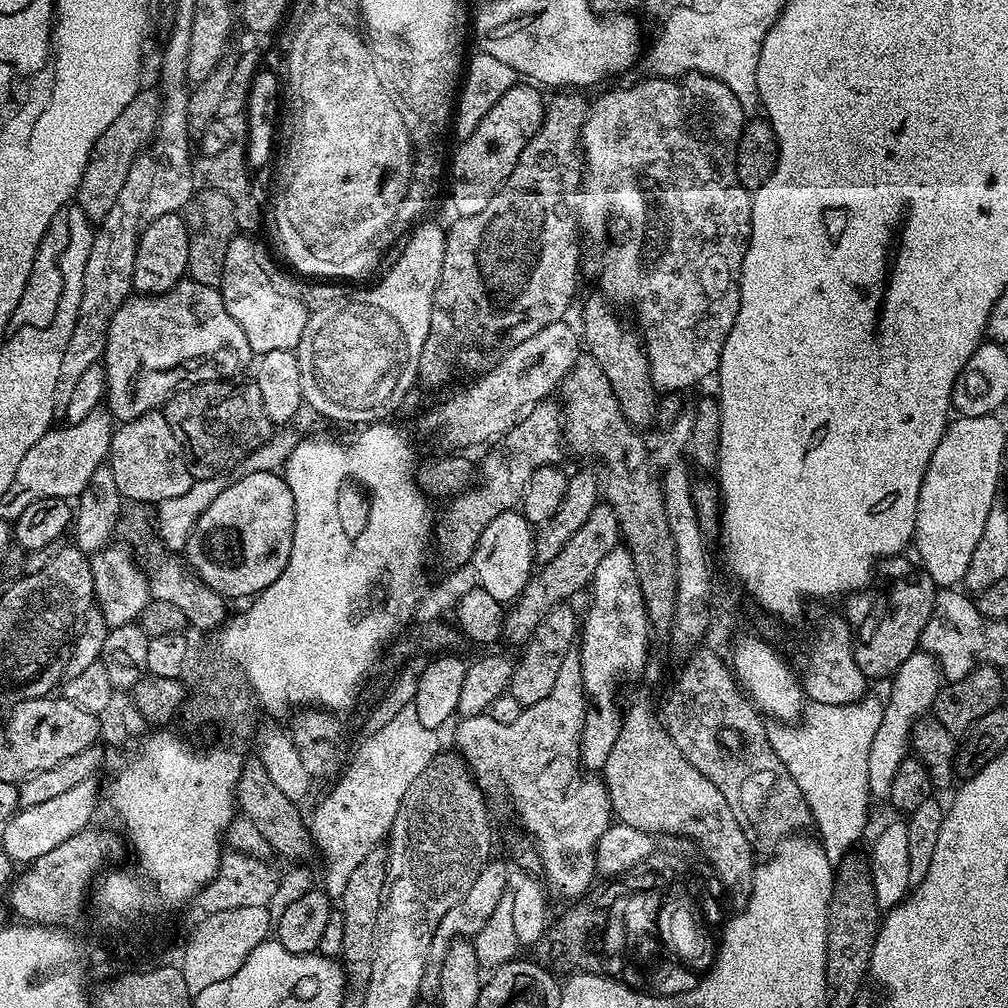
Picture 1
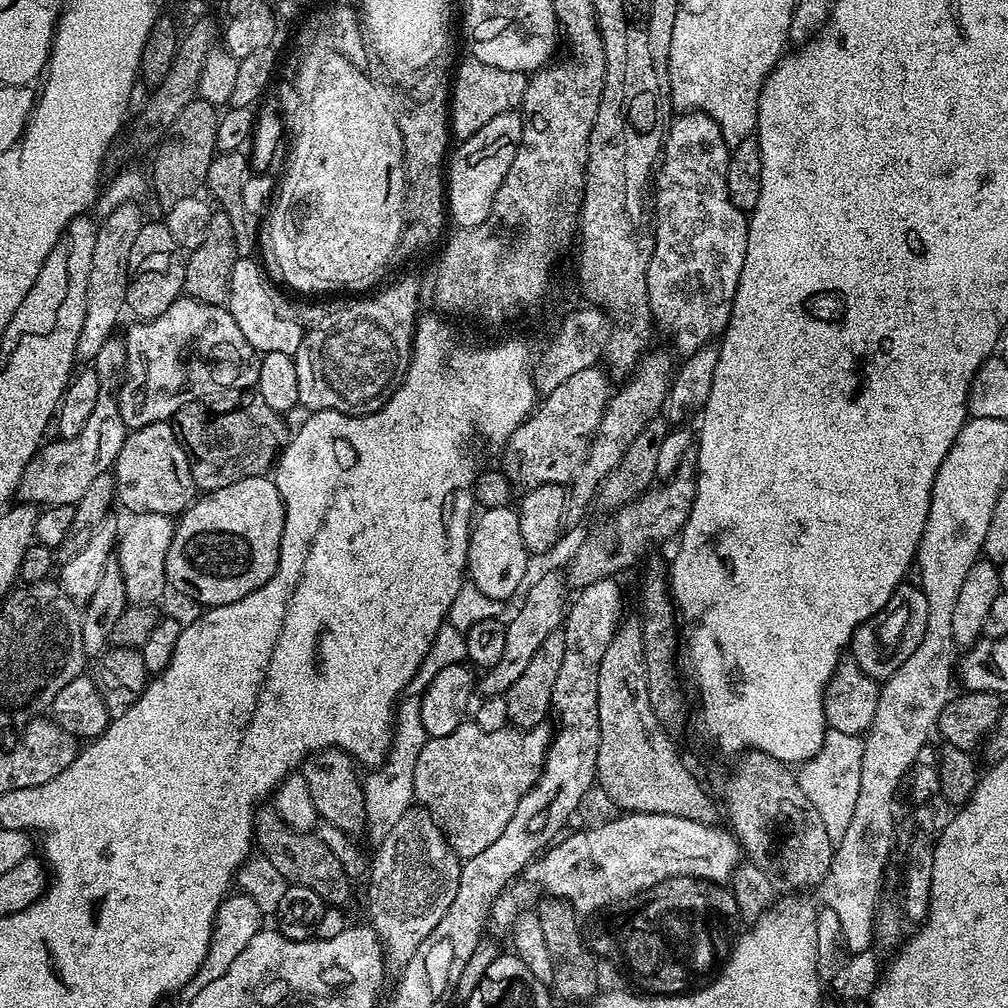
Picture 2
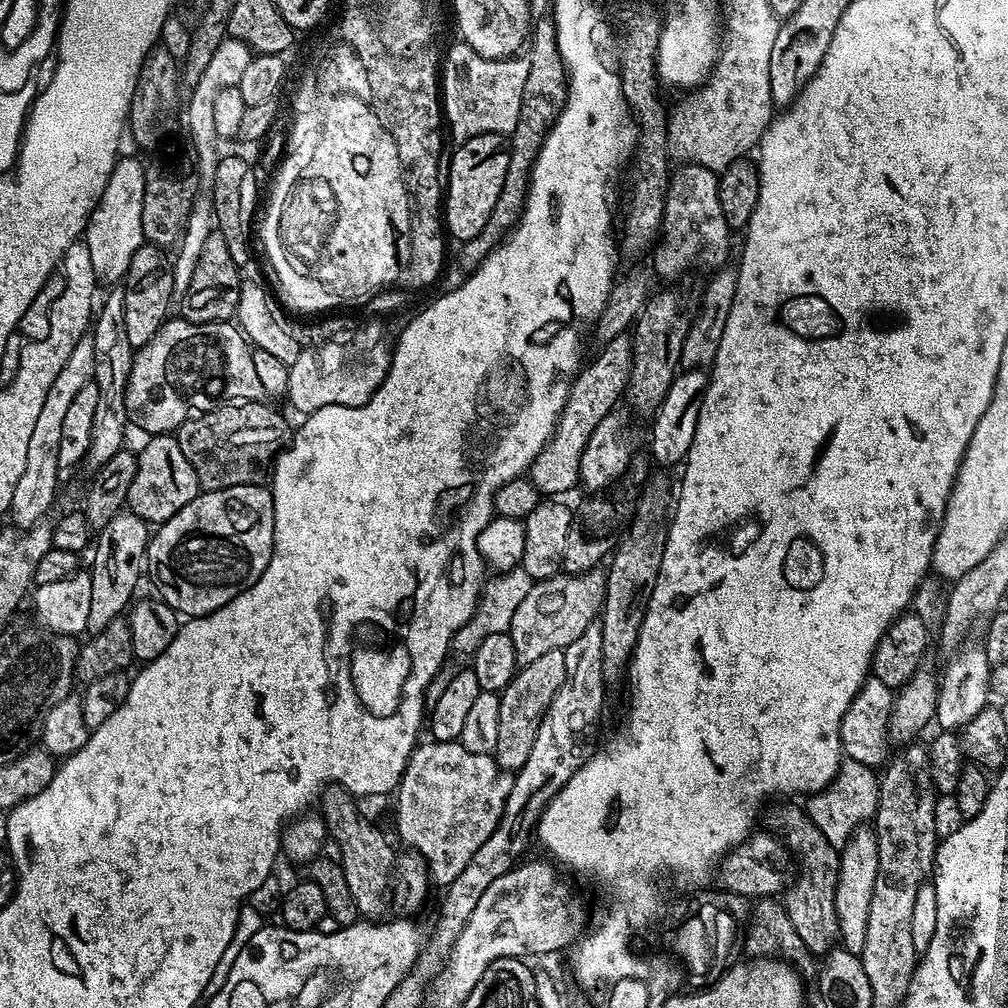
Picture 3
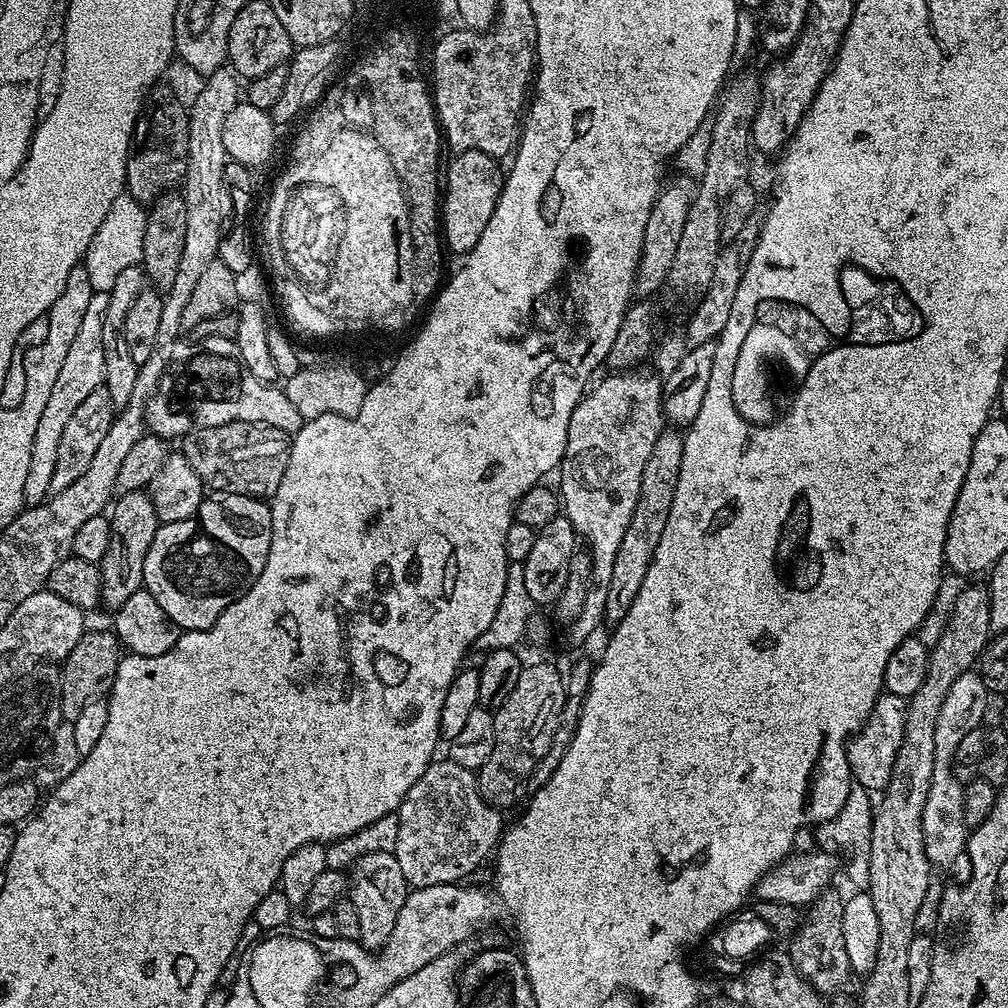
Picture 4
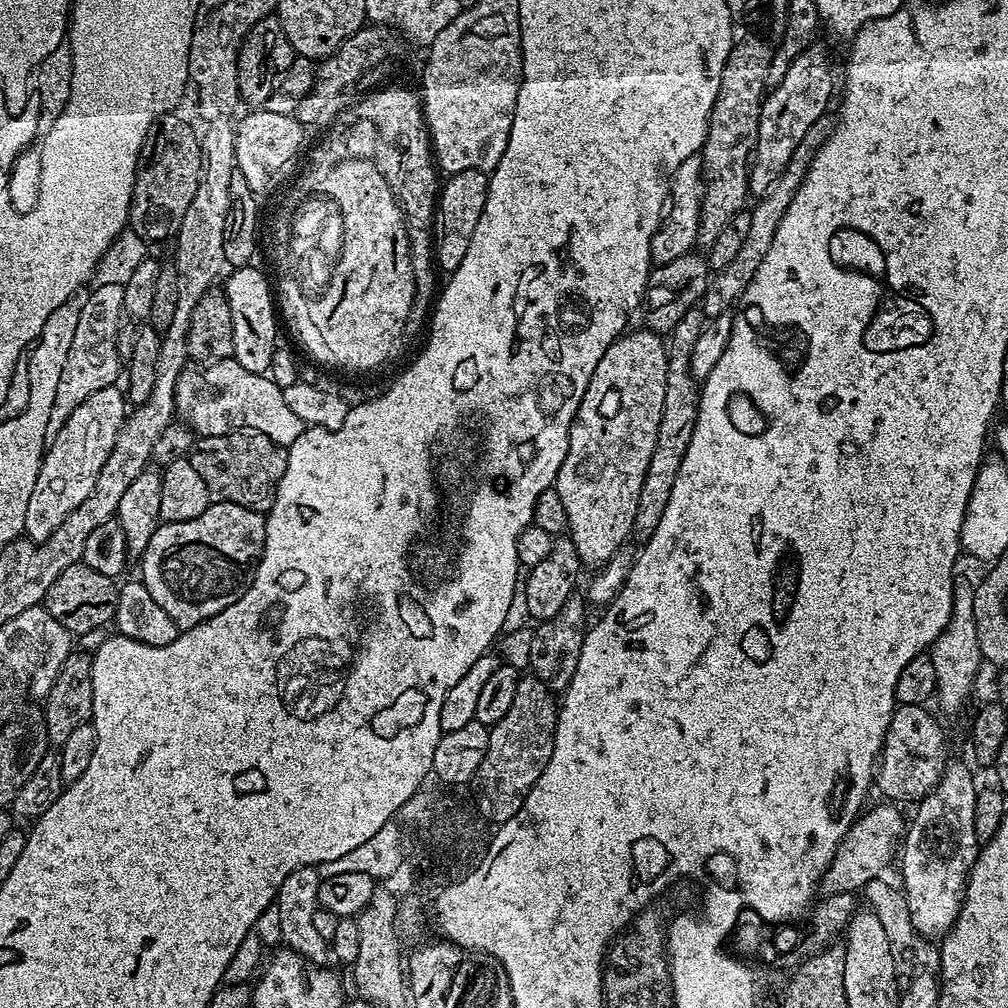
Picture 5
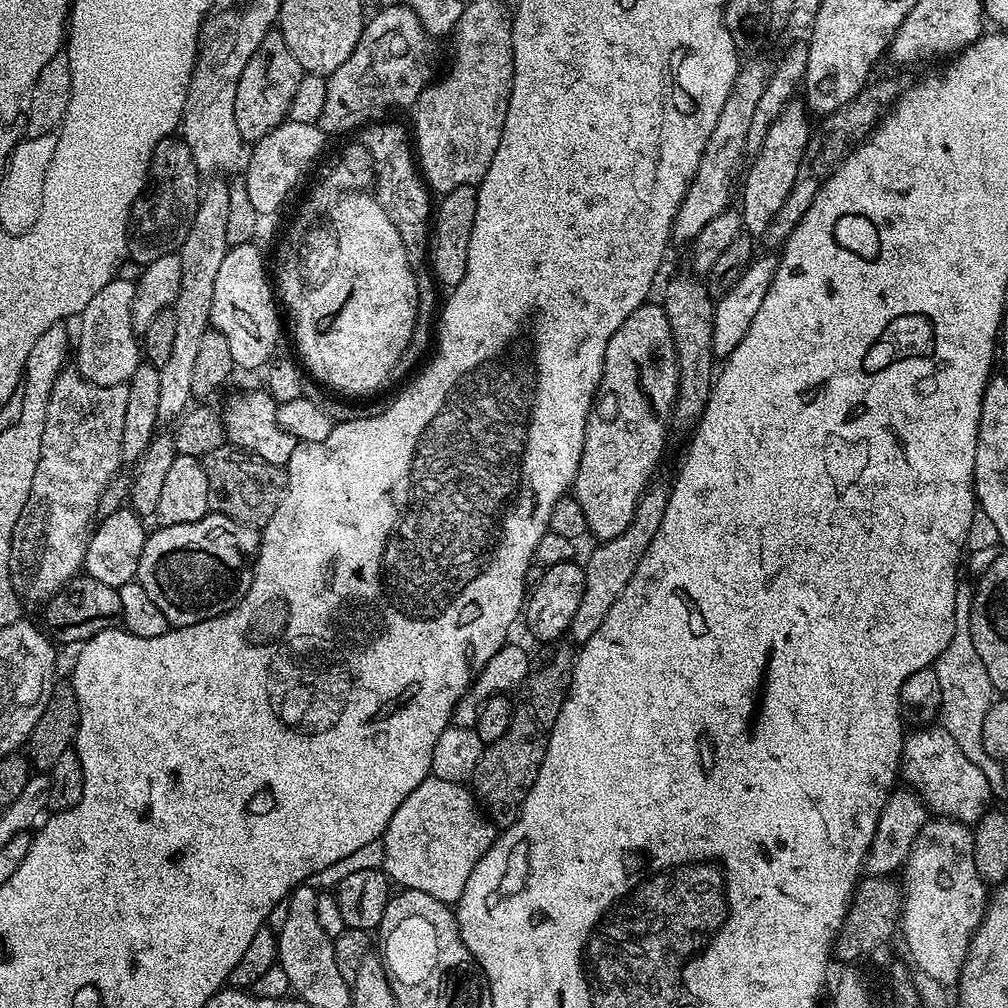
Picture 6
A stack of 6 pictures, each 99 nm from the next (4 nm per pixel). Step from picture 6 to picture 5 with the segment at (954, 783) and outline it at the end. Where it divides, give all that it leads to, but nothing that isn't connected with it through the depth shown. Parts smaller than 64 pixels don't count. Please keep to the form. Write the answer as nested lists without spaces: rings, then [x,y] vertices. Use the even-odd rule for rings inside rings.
[[[901,704],[890,718],[884,745],[880,751],[878,767],[874,773],[874,784],[885,801],[919,802],[931,794],[944,772],[949,759],[948,744],[944,741],[944,728],[928,713],[922,704]]]

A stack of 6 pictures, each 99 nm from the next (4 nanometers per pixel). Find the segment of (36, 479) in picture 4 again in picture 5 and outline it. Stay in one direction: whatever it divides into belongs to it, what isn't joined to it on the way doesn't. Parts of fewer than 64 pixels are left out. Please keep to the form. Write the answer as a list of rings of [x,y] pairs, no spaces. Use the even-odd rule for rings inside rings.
[[[98,285],[93,287],[88,297],[83,297],[78,326],[70,345],[70,354],[66,354],[66,366],[62,366],[62,378],[58,378],[58,390],[54,397],[53,409],[46,425],[49,438],[56,436],[58,430],[66,422],[66,418],[90,394],[98,394],[98,390],[111,388],[122,376],[122,357],[116,345],[117,332],[122,323],[122,309],[124,307],[124,286]]]

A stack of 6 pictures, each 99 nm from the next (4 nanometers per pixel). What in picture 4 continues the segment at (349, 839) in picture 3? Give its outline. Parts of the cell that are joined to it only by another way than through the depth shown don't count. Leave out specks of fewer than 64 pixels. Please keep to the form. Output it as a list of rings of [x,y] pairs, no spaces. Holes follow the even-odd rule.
[[[391,851],[368,852],[365,856],[355,857],[350,868],[350,899],[354,902],[354,910],[358,910],[359,943],[369,950],[384,947],[390,934],[394,934],[394,922],[398,922],[398,914],[409,891],[409,884],[398,866],[398,859]]]

